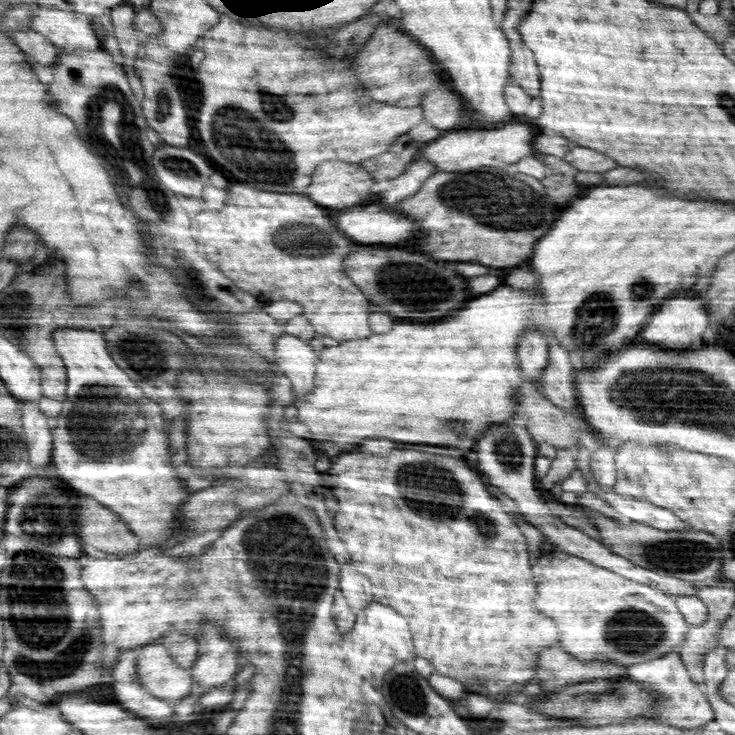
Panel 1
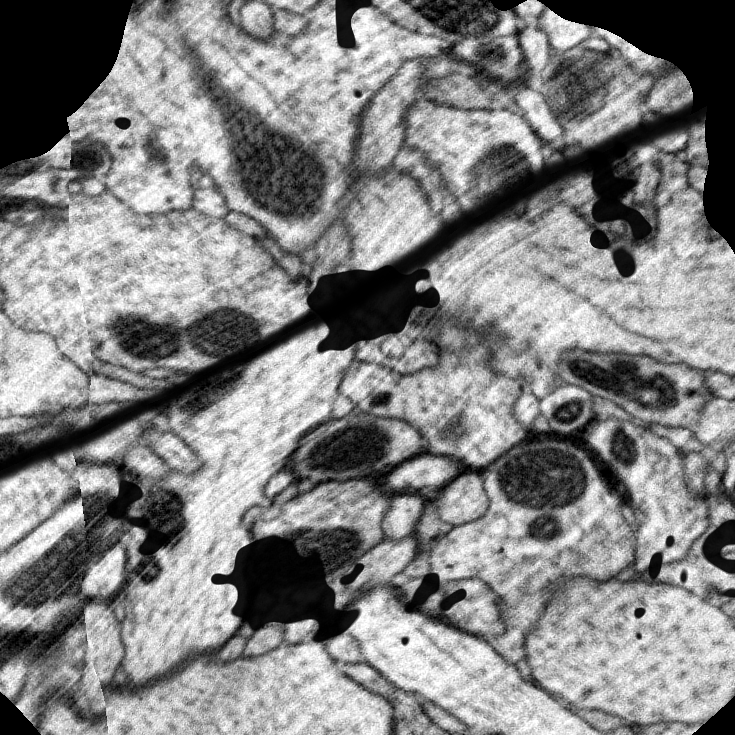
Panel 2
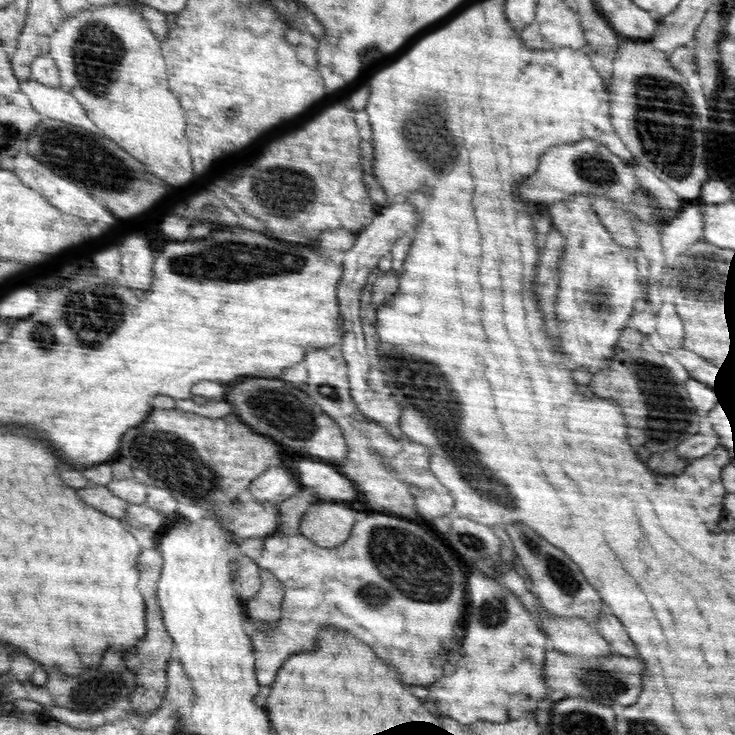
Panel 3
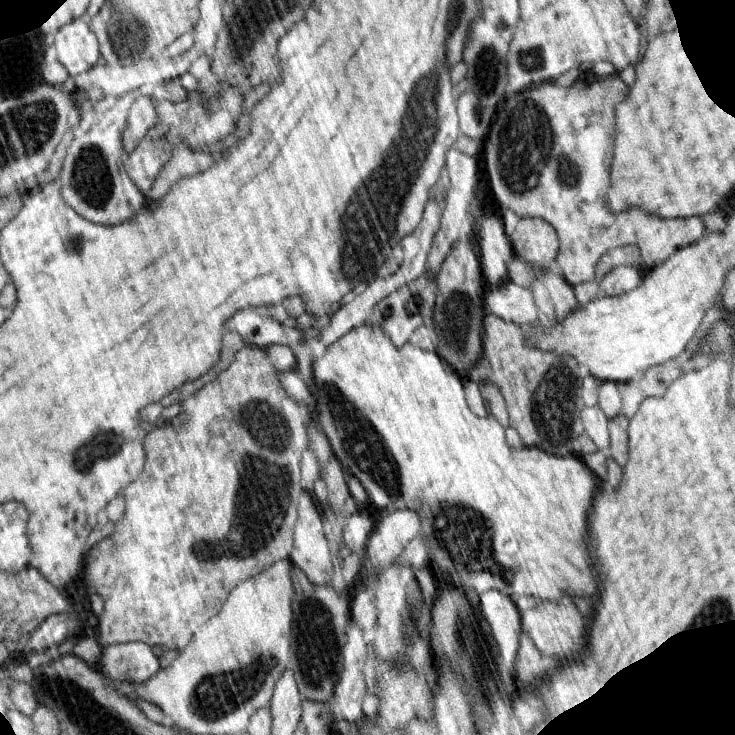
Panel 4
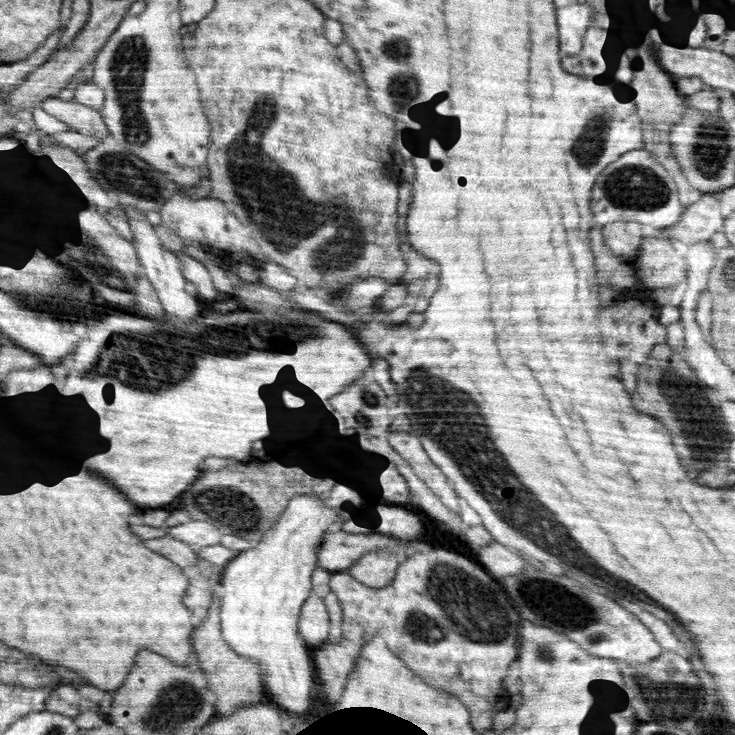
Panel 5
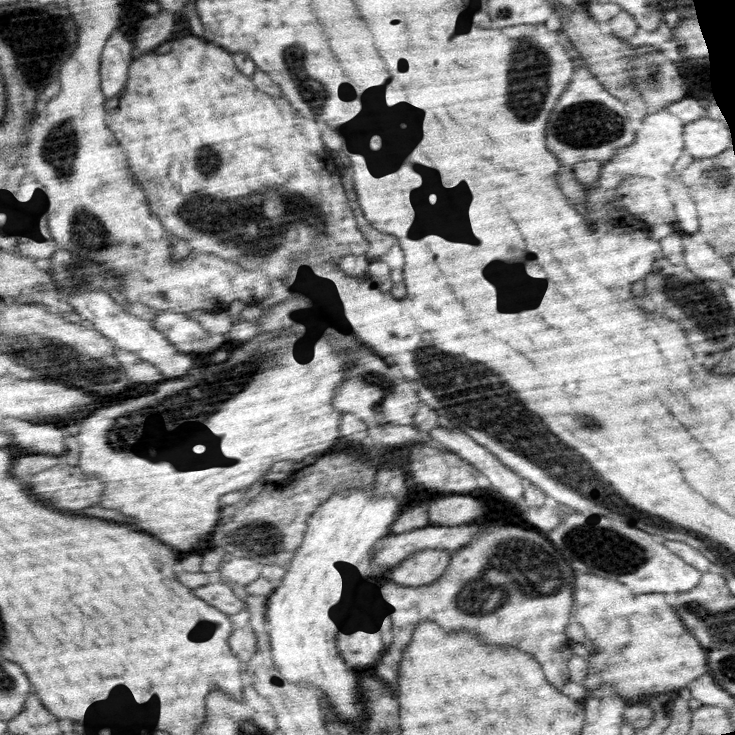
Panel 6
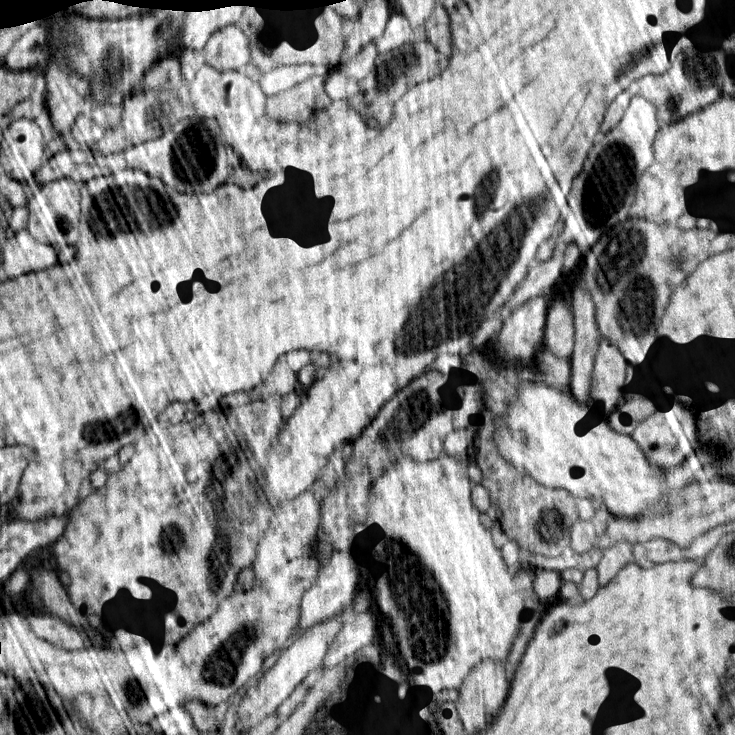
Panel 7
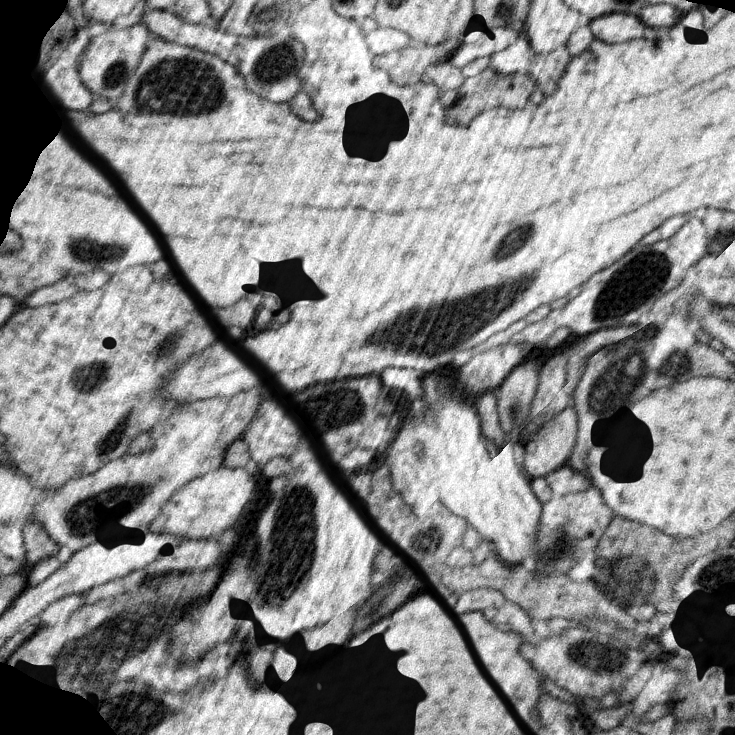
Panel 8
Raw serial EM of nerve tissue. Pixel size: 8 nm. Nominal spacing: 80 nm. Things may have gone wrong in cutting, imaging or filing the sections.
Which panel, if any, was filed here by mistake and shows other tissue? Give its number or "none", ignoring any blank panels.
none

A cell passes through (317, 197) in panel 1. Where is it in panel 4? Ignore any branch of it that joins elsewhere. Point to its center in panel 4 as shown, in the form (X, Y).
(536, 240)

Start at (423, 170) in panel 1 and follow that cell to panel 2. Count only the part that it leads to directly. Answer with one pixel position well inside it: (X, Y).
(405, 511)

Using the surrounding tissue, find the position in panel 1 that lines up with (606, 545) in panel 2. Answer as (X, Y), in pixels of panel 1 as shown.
(235, 52)

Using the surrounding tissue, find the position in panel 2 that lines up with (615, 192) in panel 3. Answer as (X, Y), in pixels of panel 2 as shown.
(456, 76)

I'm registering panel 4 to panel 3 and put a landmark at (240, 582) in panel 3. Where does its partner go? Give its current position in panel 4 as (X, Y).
(624, 289)

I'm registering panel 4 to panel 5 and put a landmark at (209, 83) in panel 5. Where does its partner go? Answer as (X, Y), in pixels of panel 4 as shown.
(200, 613)

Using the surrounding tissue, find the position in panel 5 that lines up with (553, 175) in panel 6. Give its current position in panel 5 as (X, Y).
(594, 230)

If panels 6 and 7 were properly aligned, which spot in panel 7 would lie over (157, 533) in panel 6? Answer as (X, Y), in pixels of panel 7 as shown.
(540, 624)

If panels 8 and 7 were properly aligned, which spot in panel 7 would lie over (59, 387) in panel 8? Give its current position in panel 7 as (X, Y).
(142, 560)

